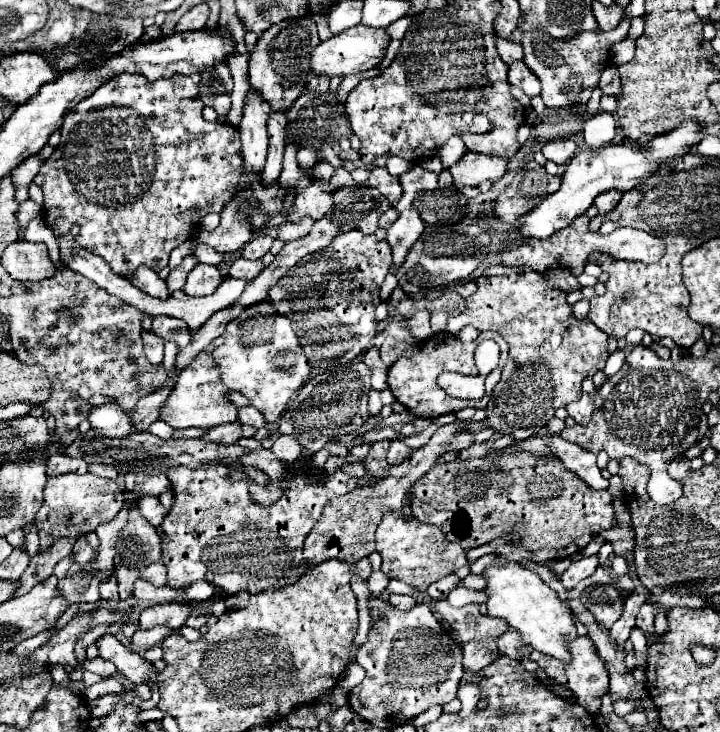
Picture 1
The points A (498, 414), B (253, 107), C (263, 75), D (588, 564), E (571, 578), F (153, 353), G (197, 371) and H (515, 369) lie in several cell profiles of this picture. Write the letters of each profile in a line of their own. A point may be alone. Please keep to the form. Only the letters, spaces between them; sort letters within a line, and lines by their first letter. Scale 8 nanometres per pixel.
A H
B
C
D E
F
G

